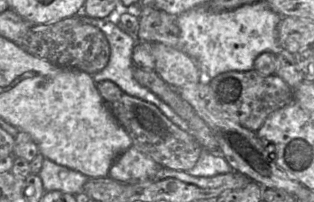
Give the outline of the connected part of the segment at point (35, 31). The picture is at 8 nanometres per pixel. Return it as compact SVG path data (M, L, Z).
M71 16L56 22L32 25L16 43L27 53L61 66L77 68L94 74L102 70L109 60L109 44L103 32L83 23L78 16Z

